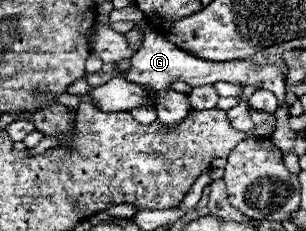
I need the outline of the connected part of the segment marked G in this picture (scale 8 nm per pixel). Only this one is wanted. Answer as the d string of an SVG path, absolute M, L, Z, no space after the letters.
M145 20L141 24L135 22L116 22L110 24L111 27L120 34L126 34L126 31L138 29L143 32L141 50L131 58L131 66L127 72L121 72L115 64L103 64L103 68L95 74L87 76L87 82L95 88L101 86L105 82L109 82L115 76L121 76L133 84L141 84L141 86L149 86L153 90L167 90L171 82L175 80L183 80L185 84L189 84L191 88L195 86L205 86L205 84L213 84L219 80L231 82L231 84L239 84L239 86L261 86L271 90L277 98L279 98L279 106L285 106L285 82L283 82L283 70L285 70L285 62L283 64L273 64L273 66L263 66L263 68L251 68L247 60L235 60L235 62L227 62L227 64L215 64L215 62L207 62L207 60L199 60L197 56L191 56L189 52L183 52L179 48L175 48L175 44L167 42L163 38L161 32L151 28Z

